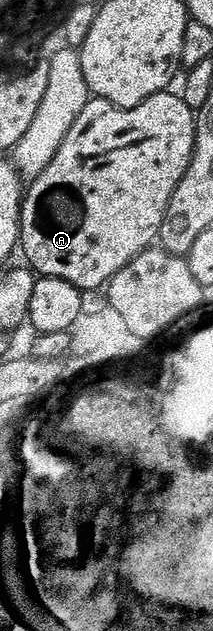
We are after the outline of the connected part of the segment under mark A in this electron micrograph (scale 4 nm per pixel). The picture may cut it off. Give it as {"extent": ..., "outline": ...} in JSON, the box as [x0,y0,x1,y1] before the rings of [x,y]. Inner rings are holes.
{"extent":[19,90,197,291],"outline":[[[171,90],[159,91],[154,97],[142,101],[134,109],[122,109],[115,107],[105,99],[89,98],[86,109],[82,109],[78,121],[70,125],[70,133],[66,133],[66,141],[58,149],[54,161],[46,165],[46,169],[38,178],[31,180],[27,188],[24,203],[20,206],[20,246],[19,250],[24,251],[27,266],[31,267],[40,277],[58,277],[62,281],[70,281],[79,291],[98,291],[107,288],[112,278],[126,266],[134,261],[142,252],[151,248],[159,240],[160,230],[164,224],[164,218],[170,205],[170,197],[174,197],[174,189],[186,177],[186,169],[190,169],[192,155],[196,151],[196,120],[197,112],[186,105],[186,101],[179,95],[172,95]]]}

